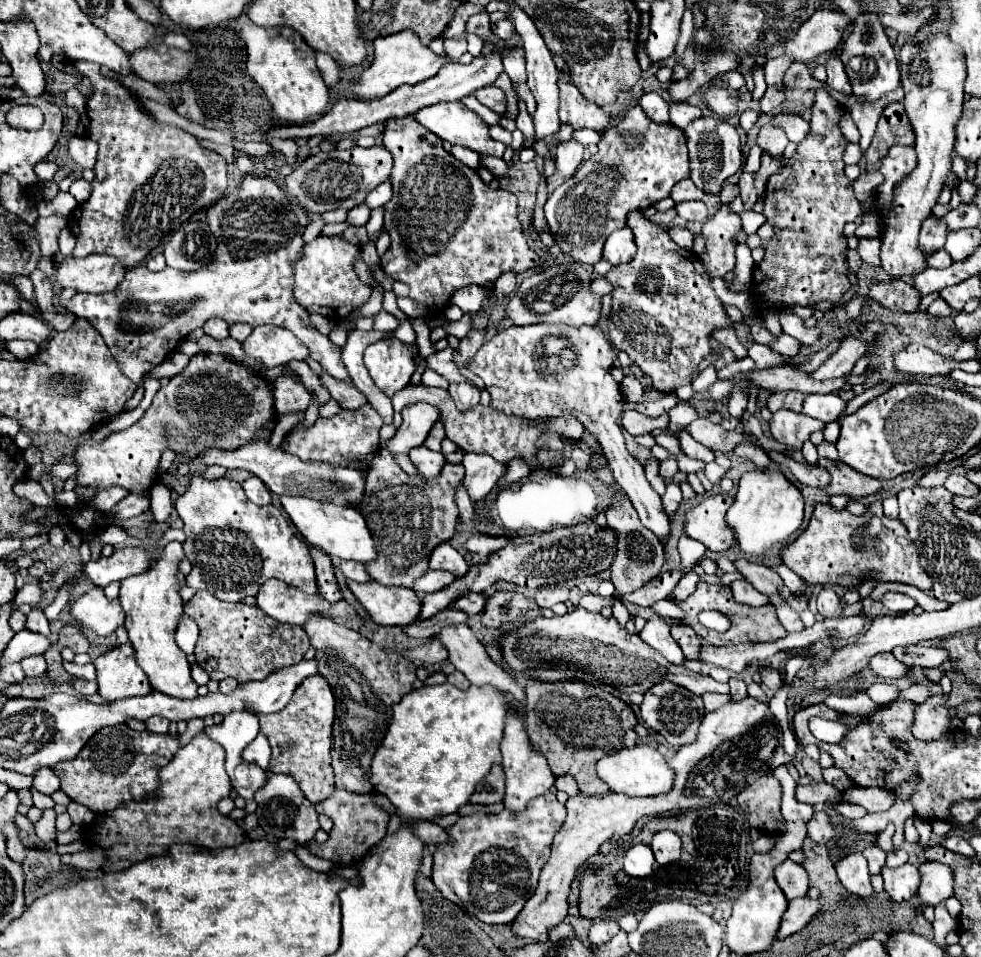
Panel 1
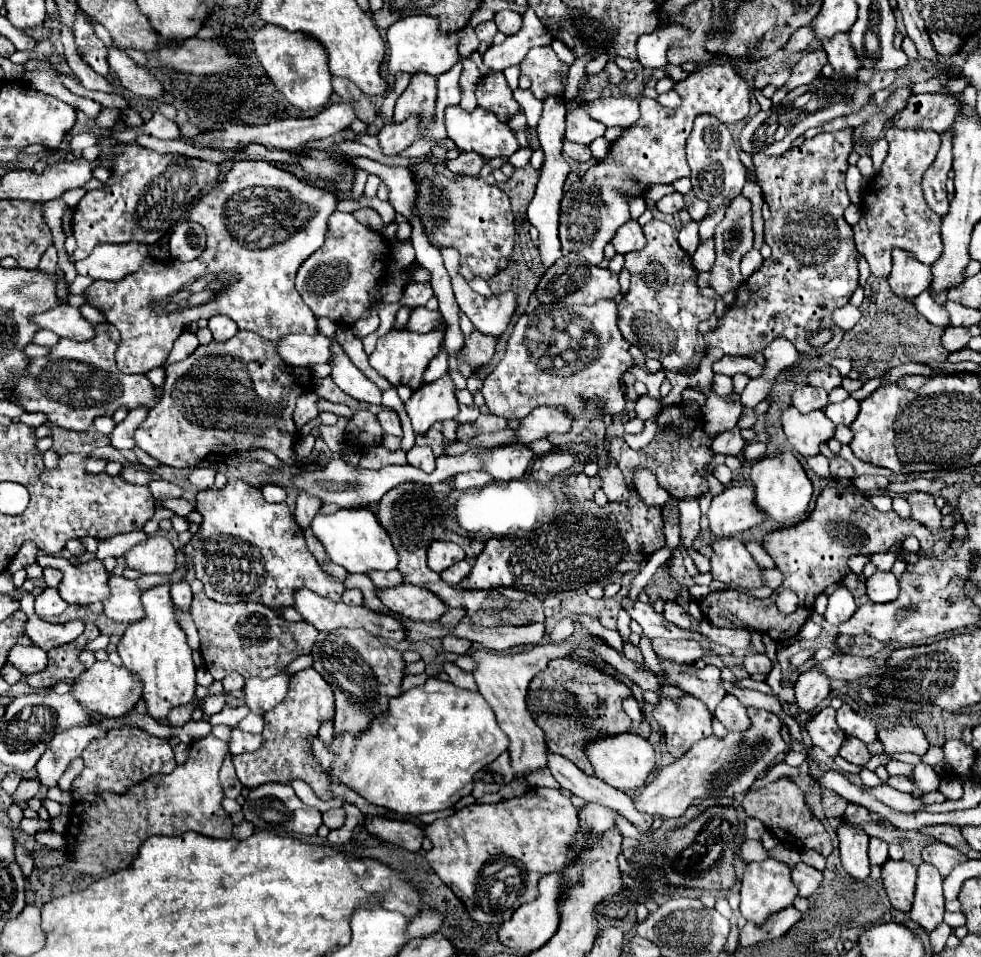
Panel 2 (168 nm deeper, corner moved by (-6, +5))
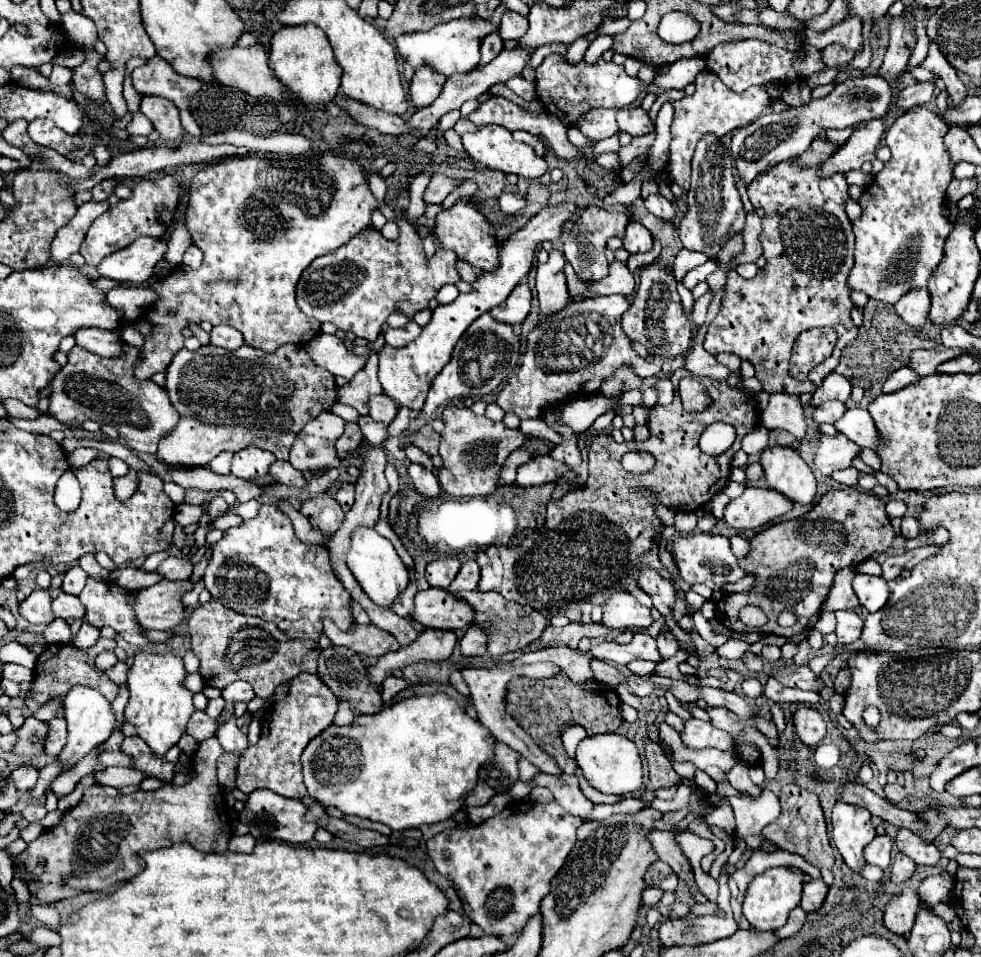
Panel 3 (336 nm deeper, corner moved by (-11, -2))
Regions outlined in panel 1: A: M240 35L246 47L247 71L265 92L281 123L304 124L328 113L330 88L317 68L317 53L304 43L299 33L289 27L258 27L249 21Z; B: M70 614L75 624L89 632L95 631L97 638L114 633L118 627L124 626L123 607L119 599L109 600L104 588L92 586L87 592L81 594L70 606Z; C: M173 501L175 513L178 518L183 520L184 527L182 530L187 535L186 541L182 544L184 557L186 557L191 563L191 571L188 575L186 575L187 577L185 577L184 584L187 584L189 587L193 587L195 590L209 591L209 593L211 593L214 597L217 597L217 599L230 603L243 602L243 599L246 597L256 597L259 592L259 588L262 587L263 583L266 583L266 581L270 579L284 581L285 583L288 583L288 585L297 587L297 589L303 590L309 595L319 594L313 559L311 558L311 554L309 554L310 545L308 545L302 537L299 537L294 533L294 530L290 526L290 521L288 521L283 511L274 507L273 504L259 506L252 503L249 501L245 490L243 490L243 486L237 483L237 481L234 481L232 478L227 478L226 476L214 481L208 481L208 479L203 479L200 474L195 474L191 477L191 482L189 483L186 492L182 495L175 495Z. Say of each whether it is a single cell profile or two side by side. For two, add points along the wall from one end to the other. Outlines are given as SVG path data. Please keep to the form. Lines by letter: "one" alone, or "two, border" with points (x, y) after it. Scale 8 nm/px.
A: one
B: one
C: one

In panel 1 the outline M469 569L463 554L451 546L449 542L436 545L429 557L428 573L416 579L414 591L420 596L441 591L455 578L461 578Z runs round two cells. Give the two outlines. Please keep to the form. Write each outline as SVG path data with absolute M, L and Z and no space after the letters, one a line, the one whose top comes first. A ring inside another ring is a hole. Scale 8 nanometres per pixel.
M449 542L436 545L429 557L428 570L447 570L461 578L469 569L463 554L451 546Z
M428 570L426 575L422 578L416 579L414 591L420 596L424 596L427 593L435 593L435 591L441 591L451 583L455 582L455 575L447 570Z

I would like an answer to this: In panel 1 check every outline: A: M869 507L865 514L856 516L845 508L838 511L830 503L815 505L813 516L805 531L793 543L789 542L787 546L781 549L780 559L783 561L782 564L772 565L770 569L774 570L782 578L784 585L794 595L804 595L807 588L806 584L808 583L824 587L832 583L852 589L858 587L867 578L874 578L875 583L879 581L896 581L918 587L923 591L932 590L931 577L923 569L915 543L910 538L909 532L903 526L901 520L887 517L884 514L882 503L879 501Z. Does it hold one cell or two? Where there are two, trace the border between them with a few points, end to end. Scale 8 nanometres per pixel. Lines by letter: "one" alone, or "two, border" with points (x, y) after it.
A: two, border (782, 563), (788, 566), (805, 584)

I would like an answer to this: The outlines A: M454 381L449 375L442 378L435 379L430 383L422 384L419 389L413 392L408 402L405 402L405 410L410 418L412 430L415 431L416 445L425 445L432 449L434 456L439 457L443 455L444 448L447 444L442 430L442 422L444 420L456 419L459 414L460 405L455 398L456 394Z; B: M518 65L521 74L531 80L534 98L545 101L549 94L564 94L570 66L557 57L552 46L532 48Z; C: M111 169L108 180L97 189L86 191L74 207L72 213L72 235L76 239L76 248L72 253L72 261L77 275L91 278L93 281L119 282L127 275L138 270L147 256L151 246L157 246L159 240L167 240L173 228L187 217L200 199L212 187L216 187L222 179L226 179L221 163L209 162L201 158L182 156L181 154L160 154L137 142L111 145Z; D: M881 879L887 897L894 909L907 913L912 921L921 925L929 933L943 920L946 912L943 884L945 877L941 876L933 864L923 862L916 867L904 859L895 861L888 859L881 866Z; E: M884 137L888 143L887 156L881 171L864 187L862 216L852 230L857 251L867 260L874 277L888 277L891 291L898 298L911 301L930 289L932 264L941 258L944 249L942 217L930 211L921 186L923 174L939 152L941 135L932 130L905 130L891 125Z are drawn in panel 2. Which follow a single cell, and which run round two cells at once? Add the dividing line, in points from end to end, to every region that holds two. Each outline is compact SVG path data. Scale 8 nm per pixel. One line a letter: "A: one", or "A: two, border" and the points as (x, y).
A: two, border (441, 423), (436, 422), (426, 432), (416, 435)
B: one
C: two, border (150, 246), (146, 243), (134, 241), (104, 242), (98, 244), (85, 257), (74, 261)
D: two, border (918, 867), (913, 902), (909, 912)
E: two, border (931, 265), (919, 261), (906, 249), (897, 247), (891, 252), (888, 276)

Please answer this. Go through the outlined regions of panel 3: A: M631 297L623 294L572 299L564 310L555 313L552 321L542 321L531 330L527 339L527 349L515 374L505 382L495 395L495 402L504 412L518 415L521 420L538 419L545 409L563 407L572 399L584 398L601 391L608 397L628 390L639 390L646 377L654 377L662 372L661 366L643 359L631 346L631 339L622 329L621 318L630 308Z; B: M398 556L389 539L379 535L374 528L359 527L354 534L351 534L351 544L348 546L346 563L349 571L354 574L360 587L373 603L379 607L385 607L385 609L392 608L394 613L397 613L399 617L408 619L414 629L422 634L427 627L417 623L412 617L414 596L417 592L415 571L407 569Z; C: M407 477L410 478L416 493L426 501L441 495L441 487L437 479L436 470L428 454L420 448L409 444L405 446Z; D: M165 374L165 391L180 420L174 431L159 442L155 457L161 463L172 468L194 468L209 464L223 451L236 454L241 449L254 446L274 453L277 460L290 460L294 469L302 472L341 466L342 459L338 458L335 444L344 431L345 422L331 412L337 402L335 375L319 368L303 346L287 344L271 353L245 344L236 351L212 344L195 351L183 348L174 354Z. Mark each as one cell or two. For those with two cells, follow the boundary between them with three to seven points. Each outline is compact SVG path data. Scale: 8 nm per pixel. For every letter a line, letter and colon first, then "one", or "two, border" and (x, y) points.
A: two, border (642, 380), (627, 363), (623, 363), (601, 383), (600, 389)
B: two, border (409, 570), (410, 582), (393, 602), (392, 607)
C: two, border (408, 462), (421, 464), (426, 469), (435, 473)
D: two, border (330, 412), (320, 412), (301, 428), (291, 444), (288, 454), (289, 459)

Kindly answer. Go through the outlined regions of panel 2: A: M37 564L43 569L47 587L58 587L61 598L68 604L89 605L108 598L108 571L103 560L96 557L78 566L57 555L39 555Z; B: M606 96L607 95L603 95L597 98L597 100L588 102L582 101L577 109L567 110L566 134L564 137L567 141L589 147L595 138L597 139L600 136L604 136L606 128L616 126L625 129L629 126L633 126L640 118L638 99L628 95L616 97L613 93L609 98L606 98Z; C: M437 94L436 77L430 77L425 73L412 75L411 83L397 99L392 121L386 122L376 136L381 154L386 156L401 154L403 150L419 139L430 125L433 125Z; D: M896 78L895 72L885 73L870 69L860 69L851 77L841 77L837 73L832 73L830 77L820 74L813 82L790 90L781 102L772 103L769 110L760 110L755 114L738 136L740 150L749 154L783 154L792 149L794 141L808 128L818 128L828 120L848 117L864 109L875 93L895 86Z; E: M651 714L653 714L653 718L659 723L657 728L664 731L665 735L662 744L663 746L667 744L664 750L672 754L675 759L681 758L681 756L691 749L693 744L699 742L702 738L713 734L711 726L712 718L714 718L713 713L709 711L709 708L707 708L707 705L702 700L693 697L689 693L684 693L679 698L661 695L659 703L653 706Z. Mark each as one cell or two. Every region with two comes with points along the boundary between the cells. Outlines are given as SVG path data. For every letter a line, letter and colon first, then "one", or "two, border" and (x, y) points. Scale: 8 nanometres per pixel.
A: two, border (43, 569), (46, 566), (51, 566), (60, 572), (61, 578), (57, 584), (58, 586)
B: two, border (583, 101), (583, 108), (589, 115), (606, 127)
C: two, border (391, 122), (399, 122), (406, 117), (414, 116), (422, 132)
D: two, border (856, 75), (856, 80), (863, 82), (874, 94)
E: one

